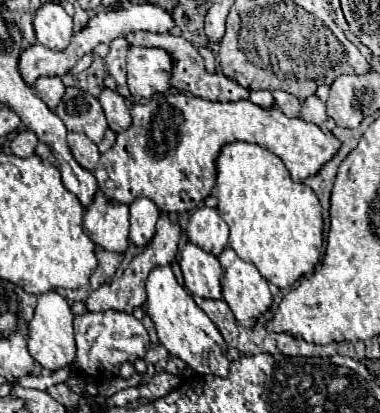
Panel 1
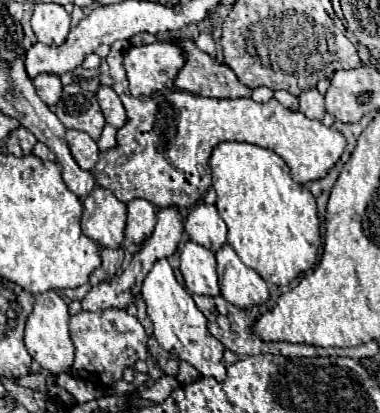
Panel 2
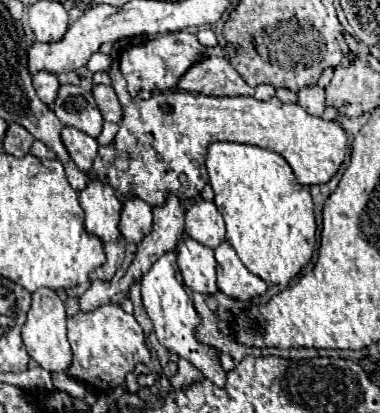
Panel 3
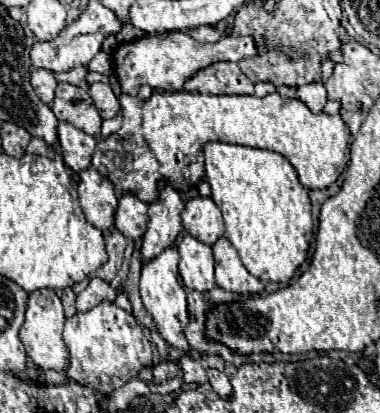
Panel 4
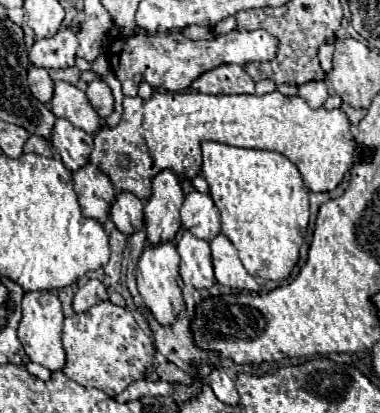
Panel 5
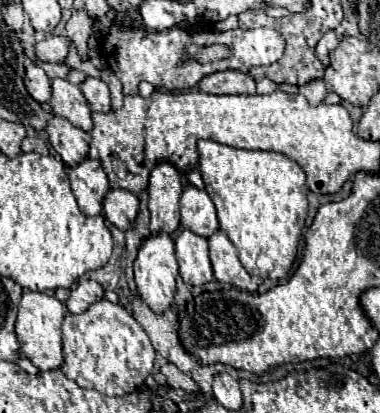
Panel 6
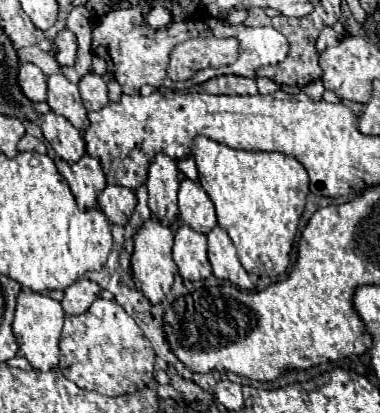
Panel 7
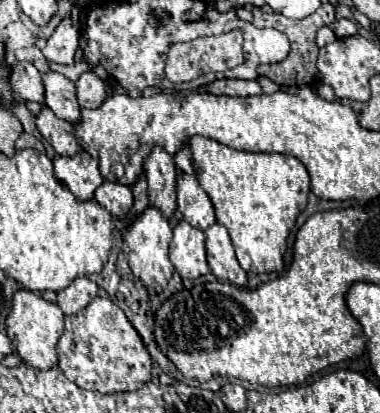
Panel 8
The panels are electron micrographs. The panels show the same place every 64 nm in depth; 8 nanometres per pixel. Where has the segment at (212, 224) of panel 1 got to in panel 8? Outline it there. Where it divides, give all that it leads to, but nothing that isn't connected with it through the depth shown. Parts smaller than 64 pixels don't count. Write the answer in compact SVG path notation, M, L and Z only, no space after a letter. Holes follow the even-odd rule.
M180 172L176 176L176 194L178 194L178 210L182 212L182 218L188 224L206 230L210 224L216 222L214 206L208 194L202 190L196 176Z

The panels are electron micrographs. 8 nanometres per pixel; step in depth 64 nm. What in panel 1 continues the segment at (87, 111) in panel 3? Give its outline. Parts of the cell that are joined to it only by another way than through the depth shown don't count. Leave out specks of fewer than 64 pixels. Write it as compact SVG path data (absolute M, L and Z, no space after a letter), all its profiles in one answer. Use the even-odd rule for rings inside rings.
M66 88L66 94L54 112L68 130L84 132L96 144L100 144L104 130L108 128L98 98L82 92L80 88Z

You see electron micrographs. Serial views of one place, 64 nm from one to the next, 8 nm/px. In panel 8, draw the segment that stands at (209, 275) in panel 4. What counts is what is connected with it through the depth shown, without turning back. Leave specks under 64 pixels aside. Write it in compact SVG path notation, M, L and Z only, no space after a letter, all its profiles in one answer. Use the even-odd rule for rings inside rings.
M180 220L170 242L170 262L182 278L198 278L210 272L204 250L204 232Z

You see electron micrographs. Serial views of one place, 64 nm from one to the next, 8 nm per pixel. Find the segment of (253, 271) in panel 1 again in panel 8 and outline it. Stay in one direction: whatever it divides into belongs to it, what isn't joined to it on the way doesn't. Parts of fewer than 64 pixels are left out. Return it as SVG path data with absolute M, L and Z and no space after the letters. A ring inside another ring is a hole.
M214 222L206 232L206 252L212 274L218 280L228 280L236 286L246 286L246 272L240 268L228 230Z

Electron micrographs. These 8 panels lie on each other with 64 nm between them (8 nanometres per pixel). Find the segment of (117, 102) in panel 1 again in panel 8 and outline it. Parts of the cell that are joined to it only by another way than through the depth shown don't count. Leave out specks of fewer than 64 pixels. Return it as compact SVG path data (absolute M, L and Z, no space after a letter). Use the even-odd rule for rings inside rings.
M90 70L76 82L76 96L82 108L98 108L106 98L106 84Z

